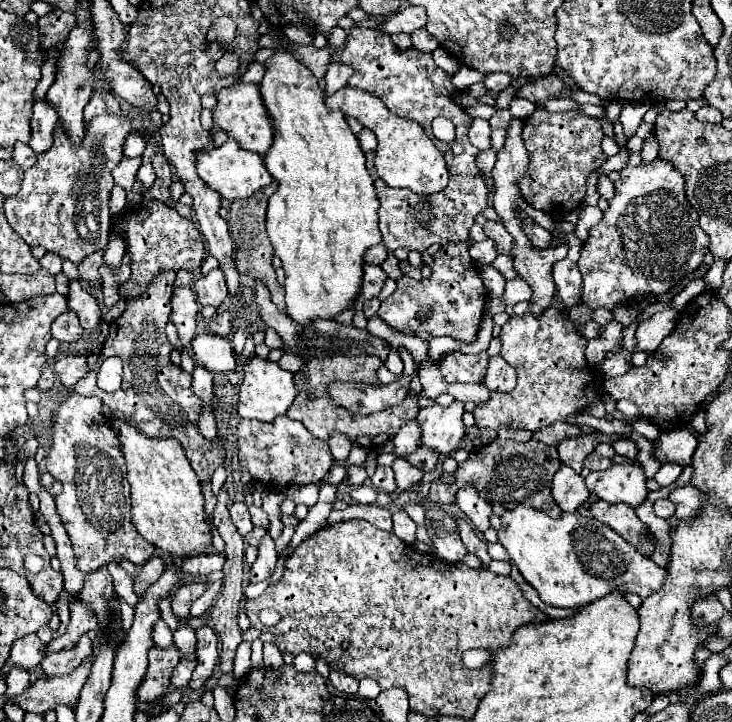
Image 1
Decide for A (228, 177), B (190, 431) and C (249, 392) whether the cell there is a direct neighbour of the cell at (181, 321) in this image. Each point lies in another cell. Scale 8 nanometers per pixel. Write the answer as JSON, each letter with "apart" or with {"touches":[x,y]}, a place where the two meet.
{"A":"apart","B":{"touches":[170,303]},"C":"apart"}

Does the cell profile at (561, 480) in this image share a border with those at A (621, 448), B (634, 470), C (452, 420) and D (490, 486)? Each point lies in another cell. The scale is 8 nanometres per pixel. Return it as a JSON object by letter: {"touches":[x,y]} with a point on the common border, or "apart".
{"A":"apart","B":{"touches":[586,486]},"C":"apart","D":{"touches":[551,492]}}

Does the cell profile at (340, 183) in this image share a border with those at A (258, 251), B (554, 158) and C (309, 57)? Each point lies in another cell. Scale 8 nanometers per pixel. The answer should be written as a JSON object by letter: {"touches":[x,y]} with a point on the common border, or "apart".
{"A":{"touches":[265,218]},"B":"apart","C":{"touches":[304,63]}}

